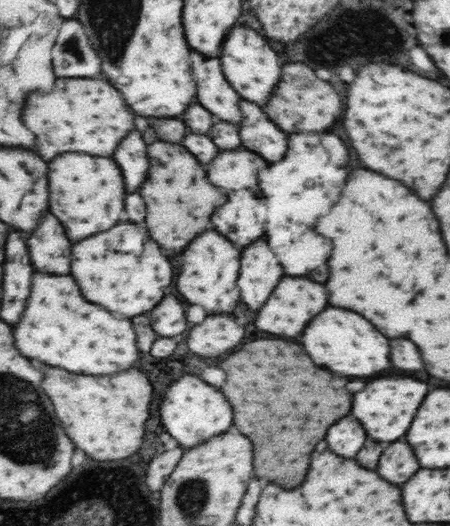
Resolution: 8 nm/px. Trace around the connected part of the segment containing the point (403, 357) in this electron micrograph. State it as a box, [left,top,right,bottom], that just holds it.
[298,307,422,377]

